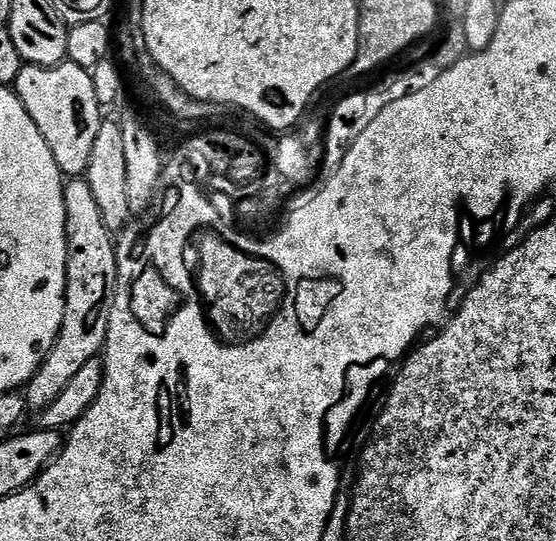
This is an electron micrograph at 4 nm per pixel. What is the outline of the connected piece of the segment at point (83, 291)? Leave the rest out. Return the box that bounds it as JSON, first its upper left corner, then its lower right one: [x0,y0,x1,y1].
[24,176,117,411]

